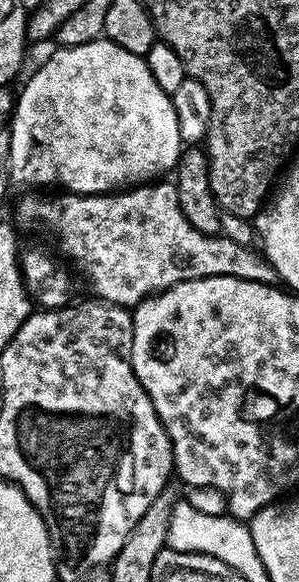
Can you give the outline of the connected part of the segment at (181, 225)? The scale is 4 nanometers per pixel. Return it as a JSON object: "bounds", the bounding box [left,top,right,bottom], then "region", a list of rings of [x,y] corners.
{"bounds":[16,182,278,310],"region":[[[149,182],[139,186],[129,187],[127,190],[117,191],[115,194],[101,194],[99,196],[77,196],[75,194],[56,194],[60,196],[24,196],[16,204],[16,216],[24,224],[33,224],[36,228],[45,228],[45,230],[60,243],[61,250],[84,271],[84,276],[88,279],[88,288],[96,295],[93,297],[95,297],[97,301],[106,304],[117,304],[129,310],[135,309],[136,305],[141,304],[146,297],[157,292],[164,292],[167,288],[173,288],[176,284],[181,284],[187,280],[210,278],[211,276],[233,276],[234,278],[253,280],[254,282],[262,282],[263,284],[277,283],[278,277],[276,271],[269,266],[267,260],[264,259],[259,251],[234,242],[229,236],[223,234],[207,236],[198,230],[194,230],[194,226],[190,226],[190,222],[186,222],[186,218],[182,214],[182,206],[180,205],[175,183],[160,183],[161,182]]]}

